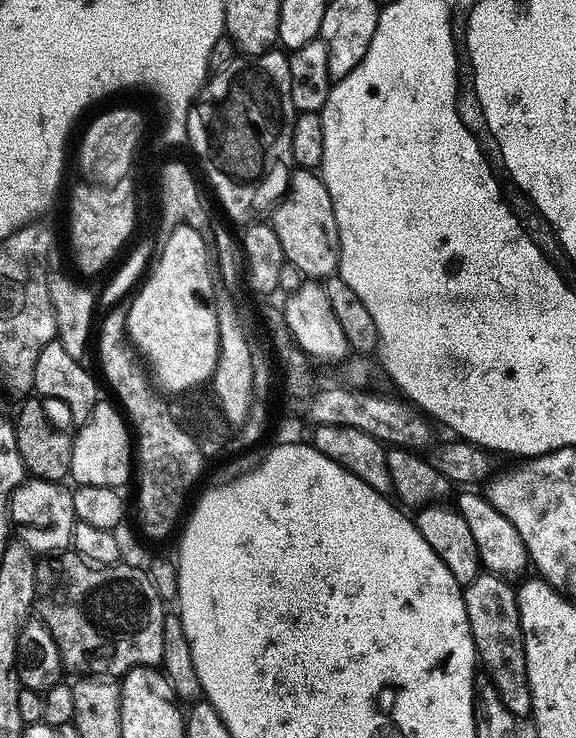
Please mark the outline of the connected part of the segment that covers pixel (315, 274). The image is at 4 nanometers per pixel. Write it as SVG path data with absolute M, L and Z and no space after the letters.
M307 169L293 171L292 178L288 182L288 191L284 193L284 197L279 204L271 209L271 216L270 225L282 244L285 261L296 266L302 275L306 278L328 278L339 269L340 239L338 238L338 226L334 218L334 206L330 202L330 190L326 190L323 180L315 171Z

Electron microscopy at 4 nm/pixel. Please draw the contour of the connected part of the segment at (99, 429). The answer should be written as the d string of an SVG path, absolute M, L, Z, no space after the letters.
M104 402L97 403L91 418L79 425L72 436L72 457L70 458L70 476L77 485L106 486L117 490L134 472L134 436L125 426L126 420L119 411L115 412Z

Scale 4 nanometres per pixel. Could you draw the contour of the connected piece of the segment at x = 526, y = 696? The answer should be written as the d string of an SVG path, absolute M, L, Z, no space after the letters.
M478 575L464 588L464 601L476 655L483 671L484 668L488 671L487 679L496 687L502 706L506 706L512 716L528 718L532 714L532 691L526 670L524 635L516 605L516 588L508 584L511 583L503 576Z

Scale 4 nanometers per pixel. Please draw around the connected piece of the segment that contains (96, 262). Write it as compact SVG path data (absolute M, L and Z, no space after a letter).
M125 178L111 186L104 186L83 182L84 184L73 188L70 194L70 220L68 234L70 248L77 268L90 276L98 273L106 264L120 252L120 247L132 236L132 227L136 224L136 196L132 193L131 179Z

